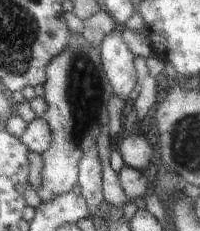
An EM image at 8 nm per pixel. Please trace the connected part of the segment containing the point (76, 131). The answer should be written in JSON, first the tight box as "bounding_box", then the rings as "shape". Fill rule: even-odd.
{"bounding_box":[37,35,113,203],"shape":[[[71,35],[71,43],[58,58],[47,66],[45,95],[47,111],[43,119],[50,125],[51,146],[41,153],[43,159],[42,184],[37,190],[41,203],[51,201],[55,195],[69,193],[77,187],[78,164],[97,136],[109,122],[107,106],[113,96],[107,75],[101,67],[100,49],[89,45],[83,35]]]}

